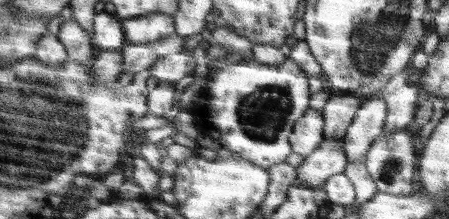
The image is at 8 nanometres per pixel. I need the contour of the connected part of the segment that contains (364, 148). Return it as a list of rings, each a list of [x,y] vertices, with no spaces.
[[[371,95],[359,106],[343,137],[346,161],[364,161],[370,146],[383,134],[388,119],[388,104],[383,95]]]

